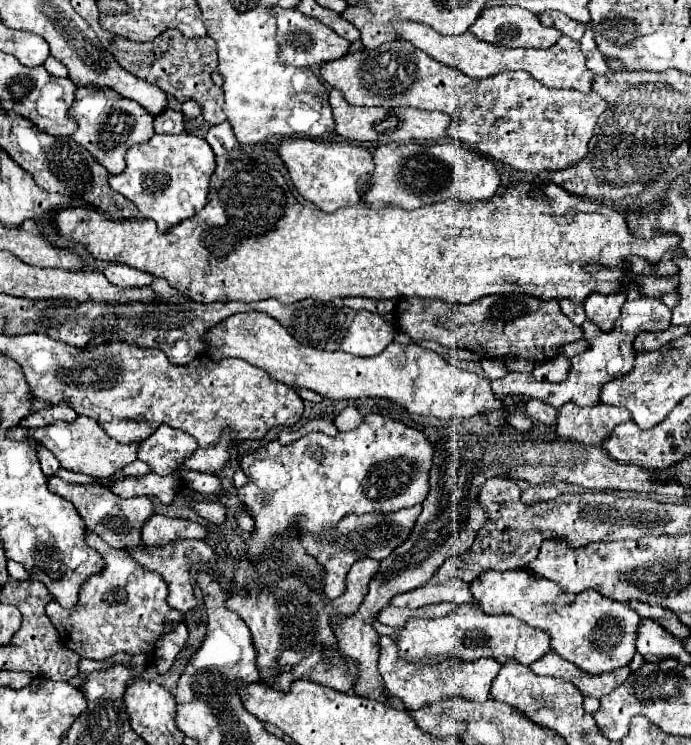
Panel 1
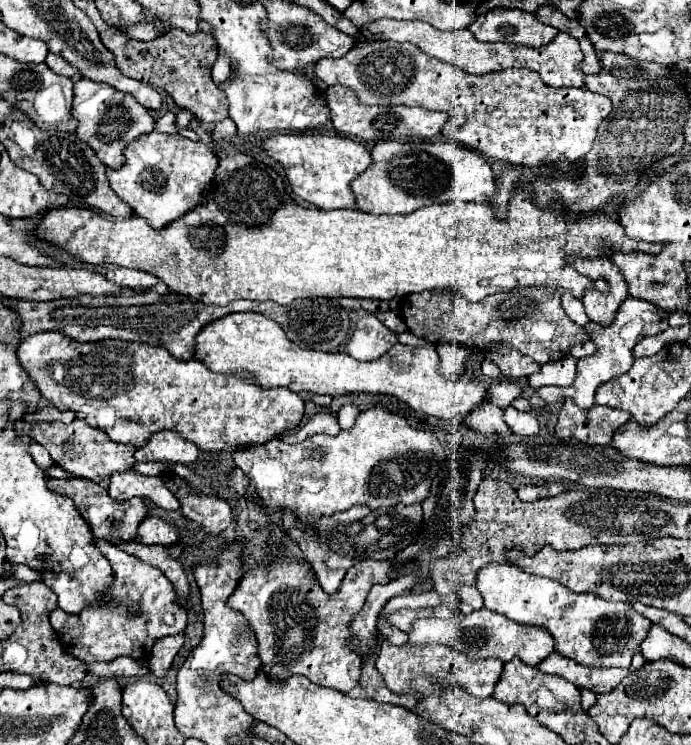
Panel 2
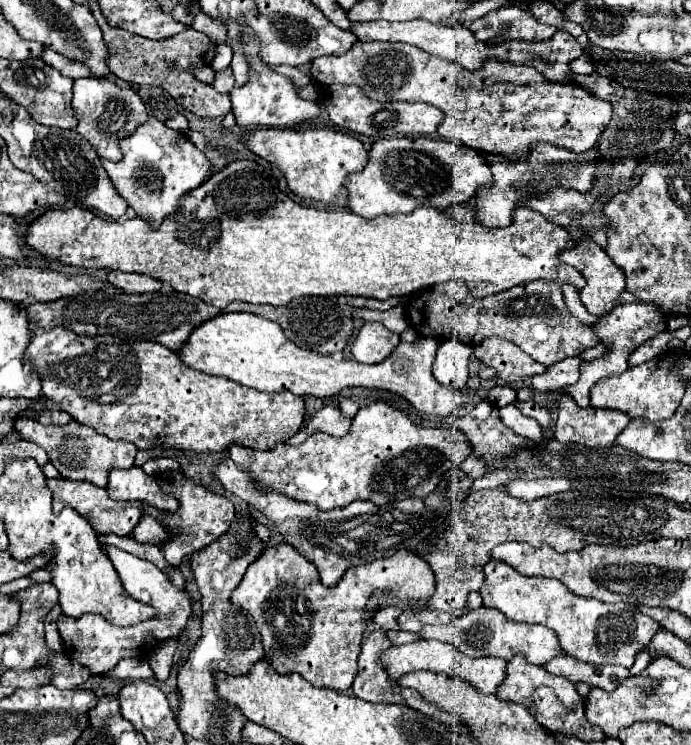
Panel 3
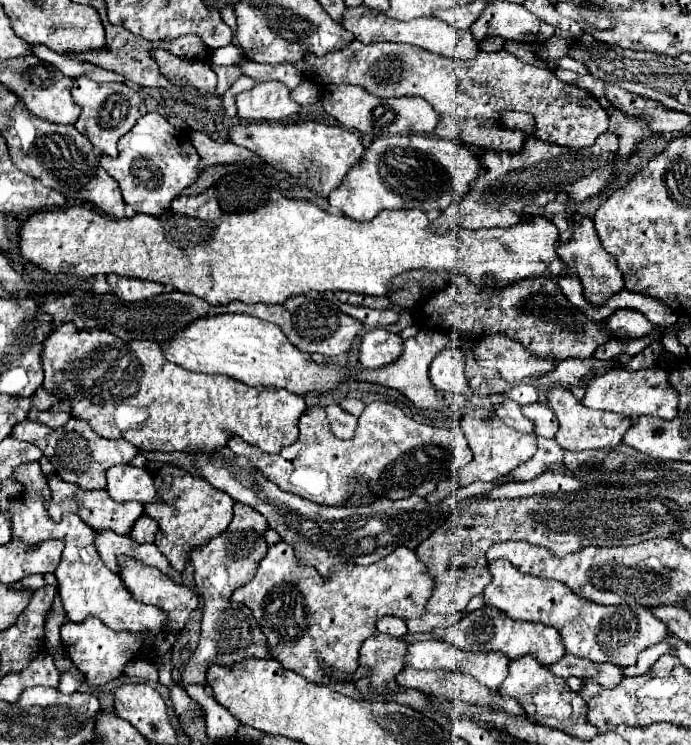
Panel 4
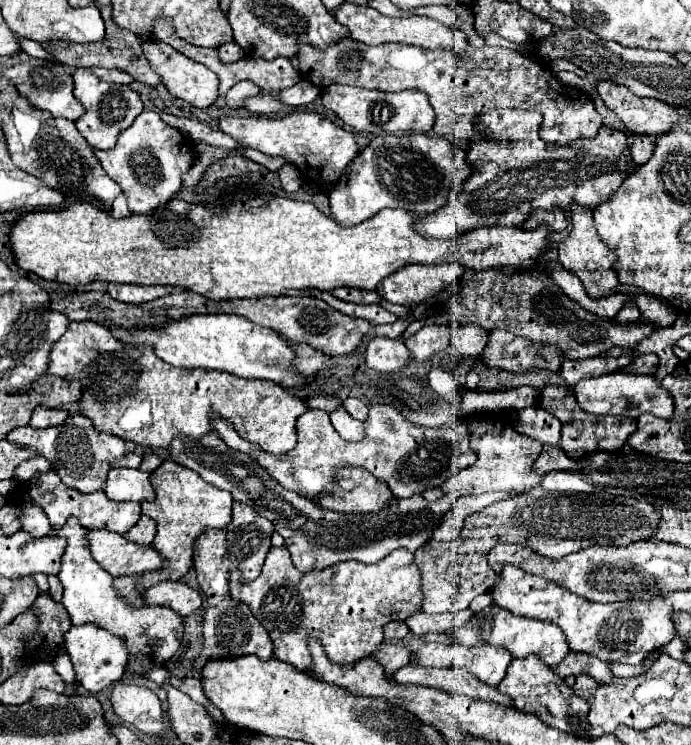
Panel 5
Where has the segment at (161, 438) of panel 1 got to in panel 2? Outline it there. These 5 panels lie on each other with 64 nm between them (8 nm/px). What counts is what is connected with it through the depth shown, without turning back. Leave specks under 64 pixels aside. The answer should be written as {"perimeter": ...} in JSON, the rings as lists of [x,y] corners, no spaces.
{"perimeter":[[[158,432],[148,440],[144,448],[138,448],[134,454],[136,462],[160,460],[160,462],[180,462],[192,464],[198,458],[198,448],[188,444],[176,432]]]}

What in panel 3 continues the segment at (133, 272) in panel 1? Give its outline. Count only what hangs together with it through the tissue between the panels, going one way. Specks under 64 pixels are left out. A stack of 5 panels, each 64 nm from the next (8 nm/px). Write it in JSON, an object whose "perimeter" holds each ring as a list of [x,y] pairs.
{"perimeter":[[[118,270],[108,272],[108,282],[114,288],[122,290],[124,294],[152,294],[162,288],[160,280],[154,280],[144,274],[128,274],[128,272],[118,272]]]}

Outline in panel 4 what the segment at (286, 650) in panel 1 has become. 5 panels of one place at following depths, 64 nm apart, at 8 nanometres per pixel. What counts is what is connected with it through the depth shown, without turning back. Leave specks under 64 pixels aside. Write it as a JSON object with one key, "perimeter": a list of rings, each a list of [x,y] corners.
{"perimeter":[[[278,542],[268,548],[268,554],[260,562],[254,580],[236,588],[232,600],[242,602],[252,610],[262,632],[268,636],[270,658],[276,658],[284,668],[302,674],[306,680],[322,684],[326,670],[320,668],[320,662],[324,662],[332,672],[336,670],[336,672],[352,674],[358,668],[360,646],[364,644],[364,640],[378,634],[376,620],[380,620],[380,616],[386,614],[404,620],[418,618],[420,614],[424,614],[424,606],[430,594],[432,594],[432,578],[426,566],[408,548],[396,548],[396,552],[388,554],[384,560],[378,560],[370,566],[338,564],[334,576],[330,578],[330,576],[320,576],[316,568],[302,566],[294,556],[292,546],[288,546],[286,542]]]}

